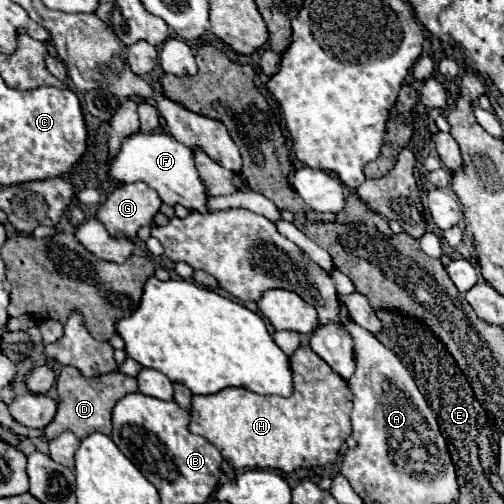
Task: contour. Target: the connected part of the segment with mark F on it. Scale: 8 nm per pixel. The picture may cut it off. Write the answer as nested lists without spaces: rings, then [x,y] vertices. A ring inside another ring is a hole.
[[[137,132],[129,136],[115,160],[109,160],[109,174],[119,182],[137,182],[143,180],[151,188],[157,190],[161,200],[169,206],[181,204],[191,212],[211,212],[207,206],[209,194],[205,192],[205,184],[195,168],[193,152],[167,134],[143,134]]]

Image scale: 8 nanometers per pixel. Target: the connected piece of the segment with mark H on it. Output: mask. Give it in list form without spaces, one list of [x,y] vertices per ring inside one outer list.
[[[299,346],[289,360],[293,372],[293,394],[289,398],[261,396],[247,388],[225,388],[217,394],[193,396],[189,430],[215,444],[233,468],[271,468],[281,472],[295,472],[299,468],[313,468],[333,462],[341,444],[351,434],[347,382],[337,376],[331,366],[309,346]]]

